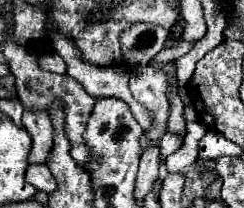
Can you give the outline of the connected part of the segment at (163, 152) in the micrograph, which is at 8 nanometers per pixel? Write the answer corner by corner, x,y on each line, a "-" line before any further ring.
166,132
166,134
162,136
162,140
158,142
158,146
160,146
160,158
162,158
162,160
166,160
166,156
168,156
168,154
176,152
176,150
178,150
178,146
182,144
182,140
184,140
184,134

